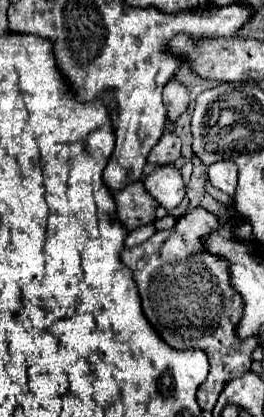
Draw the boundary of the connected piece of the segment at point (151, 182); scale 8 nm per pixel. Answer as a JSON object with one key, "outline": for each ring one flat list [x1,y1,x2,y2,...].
{"outline":[[175,166,157,168,153,174,145,176,145,186,147,186,147,192,165,210,175,208,185,196,185,186,183,186,183,180,181,180,181,172]]}

